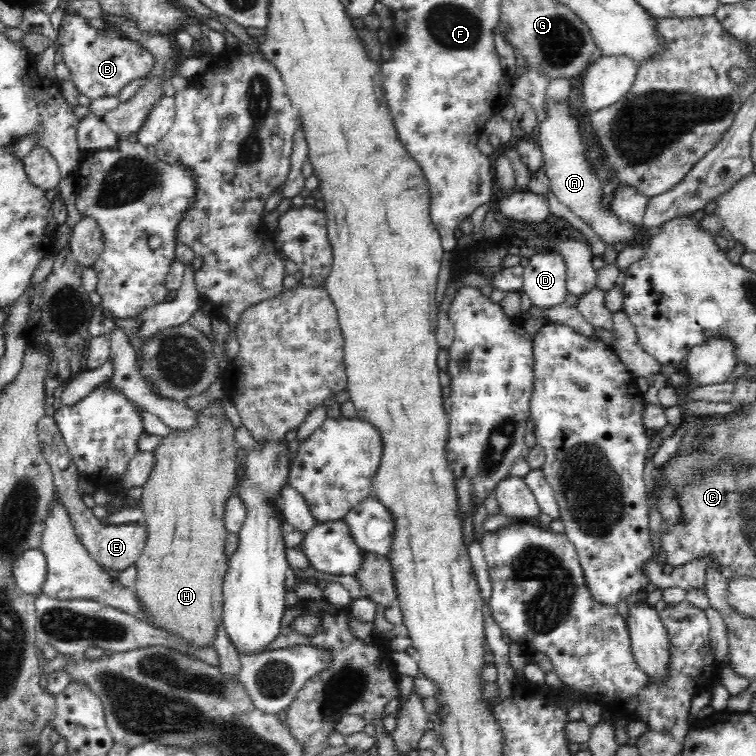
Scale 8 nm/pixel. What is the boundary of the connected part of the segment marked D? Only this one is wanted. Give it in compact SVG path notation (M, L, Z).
M549 249L536 252L523 268L523 291L538 308L552 308L565 300L568 278L564 257Z

